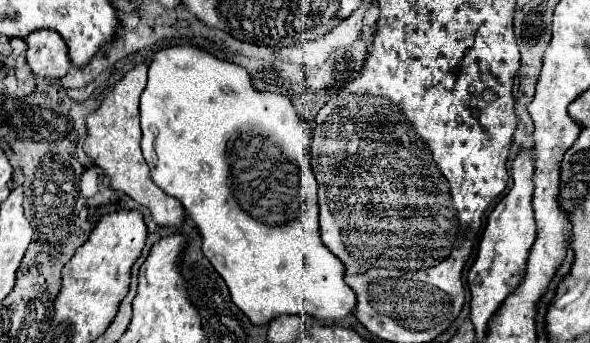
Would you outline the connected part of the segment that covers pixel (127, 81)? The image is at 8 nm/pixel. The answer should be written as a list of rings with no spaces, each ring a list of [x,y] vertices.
[[[137,64],[107,92],[101,106],[85,118],[87,124],[85,152],[97,166],[103,168],[105,176],[109,178],[109,186],[113,190],[121,190],[129,194],[133,200],[147,206],[151,210],[153,220],[159,226],[181,226],[183,222],[181,202],[177,198],[171,198],[159,186],[153,184],[149,176],[149,166],[139,148],[139,140],[141,140],[139,96],[145,88],[145,82],[147,82],[147,64]]]

